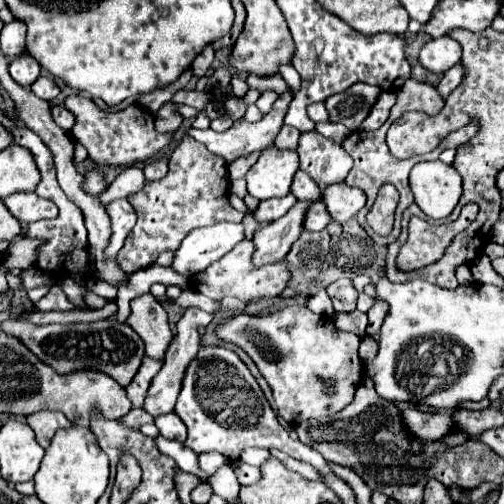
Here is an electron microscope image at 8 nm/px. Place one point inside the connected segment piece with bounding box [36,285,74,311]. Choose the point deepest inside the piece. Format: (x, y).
(55, 299)

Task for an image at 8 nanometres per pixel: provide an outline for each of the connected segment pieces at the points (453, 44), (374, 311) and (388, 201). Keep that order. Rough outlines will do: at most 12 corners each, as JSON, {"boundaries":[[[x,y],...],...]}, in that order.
{"boundaries":[[[450,37],[430,39],[420,63],[444,73],[462,59],[462,47]],[[376,305],[368,311],[366,335],[376,339],[386,305]],[[382,185],[368,225],[378,235],[388,235],[394,225],[399,192]]]}

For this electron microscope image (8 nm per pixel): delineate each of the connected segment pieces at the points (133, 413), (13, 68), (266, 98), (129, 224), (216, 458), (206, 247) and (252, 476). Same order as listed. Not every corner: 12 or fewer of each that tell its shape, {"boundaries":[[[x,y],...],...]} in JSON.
{"boundaries":[[[130,409],[124,417],[116,419],[126,427],[140,429],[154,423],[154,417],[142,409]],[[16,57],[10,75],[20,85],[30,87],[40,75],[34,57]],[[262,92],[256,106],[263,115],[269,113],[278,94]],[[128,199],[106,205],[112,237],[106,255],[116,257],[126,235],[136,225]],[[220,453],[198,455],[198,467],[214,473],[220,465],[230,465]],[[244,227],[194,229],[174,251],[172,269],[194,277],[244,239]],[[242,463],[236,475],[242,485],[260,481],[260,469]]]}

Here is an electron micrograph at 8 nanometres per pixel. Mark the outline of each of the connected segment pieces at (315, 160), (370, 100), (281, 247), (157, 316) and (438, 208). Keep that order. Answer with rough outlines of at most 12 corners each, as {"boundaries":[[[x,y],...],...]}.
{"boundaries":[[[316,131],[300,135],[300,169],[320,187],[344,183],[352,157]],[[354,83],[328,97],[334,123],[356,131],[374,107],[380,87]],[[310,203],[254,233],[256,267],[282,263],[302,233]],[[152,293],[132,299],[128,323],[146,355],[162,359],[172,341],[164,307]],[[442,161],[410,171],[416,205],[432,219],[452,213],[460,175]]]}

